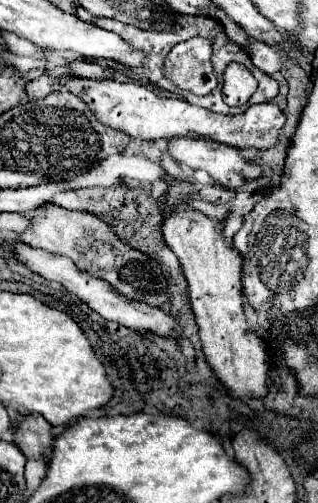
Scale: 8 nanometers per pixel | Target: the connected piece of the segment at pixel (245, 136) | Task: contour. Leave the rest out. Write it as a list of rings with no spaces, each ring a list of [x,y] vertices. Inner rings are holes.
[[[65,76],[57,78],[59,86],[67,88],[73,96],[81,98],[93,114],[99,118],[103,126],[111,126],[111,130],[121,130],[131,138],[141,140],[157,140],[157,138],[179,138],[179,136],[195,136],[217,140],[235,148],[271,148],[277,142],[277,134],[285,124],[285,116],[277,104],[253,104],[243,114],[227,116],[217,114],[201,106],[193,106],[183,98],[165,98],[157,96],[149,88],[139,82],[117,82],[111,78],[77,78]]]

